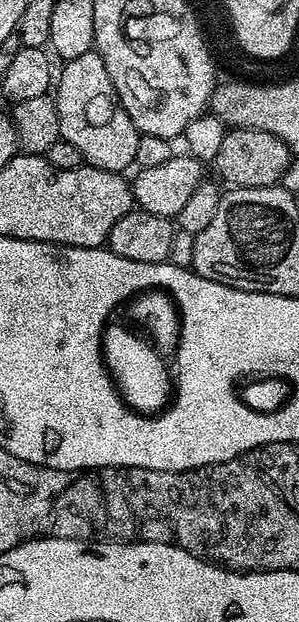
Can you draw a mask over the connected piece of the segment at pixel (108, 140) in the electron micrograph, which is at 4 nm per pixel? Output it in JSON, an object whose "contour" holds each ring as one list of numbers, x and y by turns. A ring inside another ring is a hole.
{"contour":[[90,51,62,66,53,85,57,123,62,140,73,143,84,162,110,173,123,173,135,165,139,129,129,119,101,55]]}

